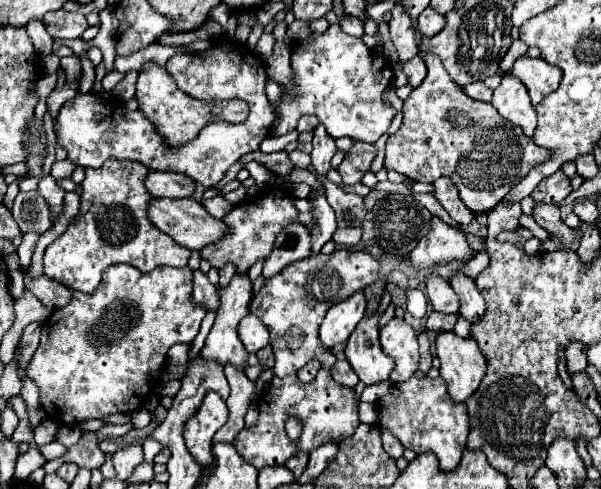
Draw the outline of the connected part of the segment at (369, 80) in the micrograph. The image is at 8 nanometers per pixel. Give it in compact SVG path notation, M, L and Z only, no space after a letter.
M331 24L323 34L313 32L309 38L297 40L291 50L291 68L295 86L289 92L281 92L281 104L275 108L279 124L269 130L269 136L283 136L295 130L297 122L305 114L315 114L329 136L349 136L355 142L377 142L395 116L395 108L381 96L393 82L393 68L382 56L369 52L361 38L345 34L339 24Z

